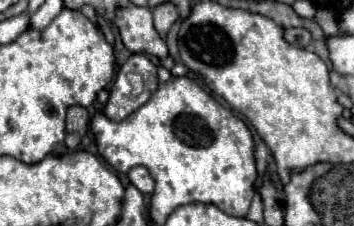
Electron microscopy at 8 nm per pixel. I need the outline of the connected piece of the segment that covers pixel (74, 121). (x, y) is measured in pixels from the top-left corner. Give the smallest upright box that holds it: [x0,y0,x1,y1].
[66,106,90,150]

